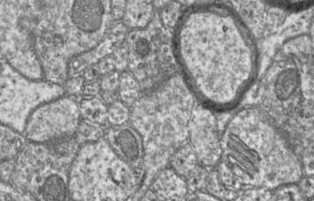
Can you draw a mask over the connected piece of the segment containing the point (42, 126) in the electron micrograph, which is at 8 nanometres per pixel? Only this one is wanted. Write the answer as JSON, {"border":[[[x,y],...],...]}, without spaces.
{"border":[[[64,95],[35,108],[26,123],[27,140],[46,143],[75,136],[82,119],[79,99]]]}

